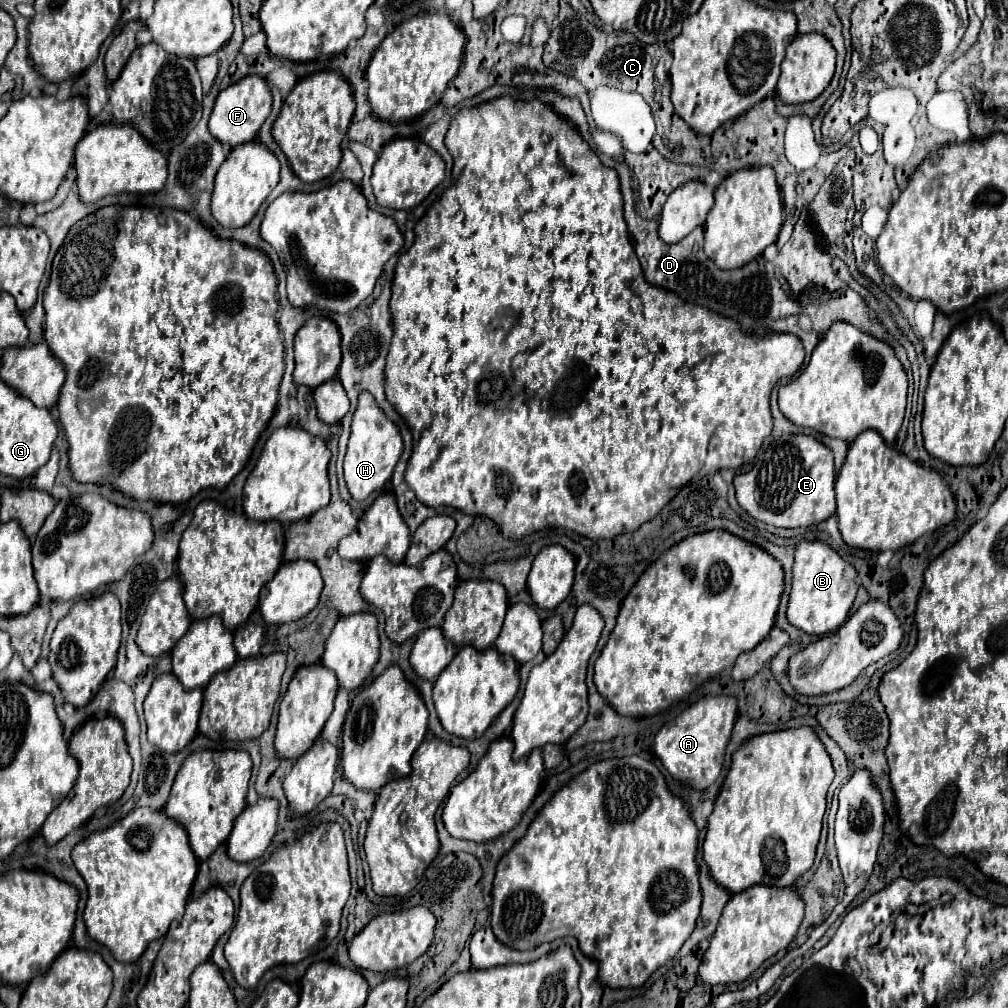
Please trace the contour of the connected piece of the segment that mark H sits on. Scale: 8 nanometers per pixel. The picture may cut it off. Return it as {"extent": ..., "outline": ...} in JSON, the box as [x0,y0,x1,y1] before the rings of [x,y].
{"extent":[345,392,403,500],"outline":[[[361,392],[357,410],[353,414],[351,422],[351,436],[347,444],[345,454],[345,482],[355,500],[365,500],[371,492],[377,492],[385,486],[385,482],[391,478],[393,468],[403,452],[403,440],[399,434],[399,428],[381,412],[377,402],[373,400],[373,394]]]}

